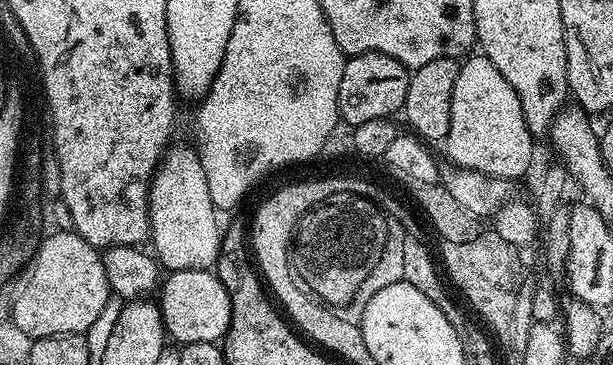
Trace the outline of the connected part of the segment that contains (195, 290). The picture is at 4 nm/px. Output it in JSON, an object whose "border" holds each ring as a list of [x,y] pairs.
{"border":[[[210,269],[173,270],[162,279],[161,291],[163,295],[157,298],[160,310],[163,313],[163,328],[168,335],[176,338],[176,343],[196,342],[219,342],[224,337],[231,323],[231,296],[227,293],[227,287],[219,279],[218,273]]]}

